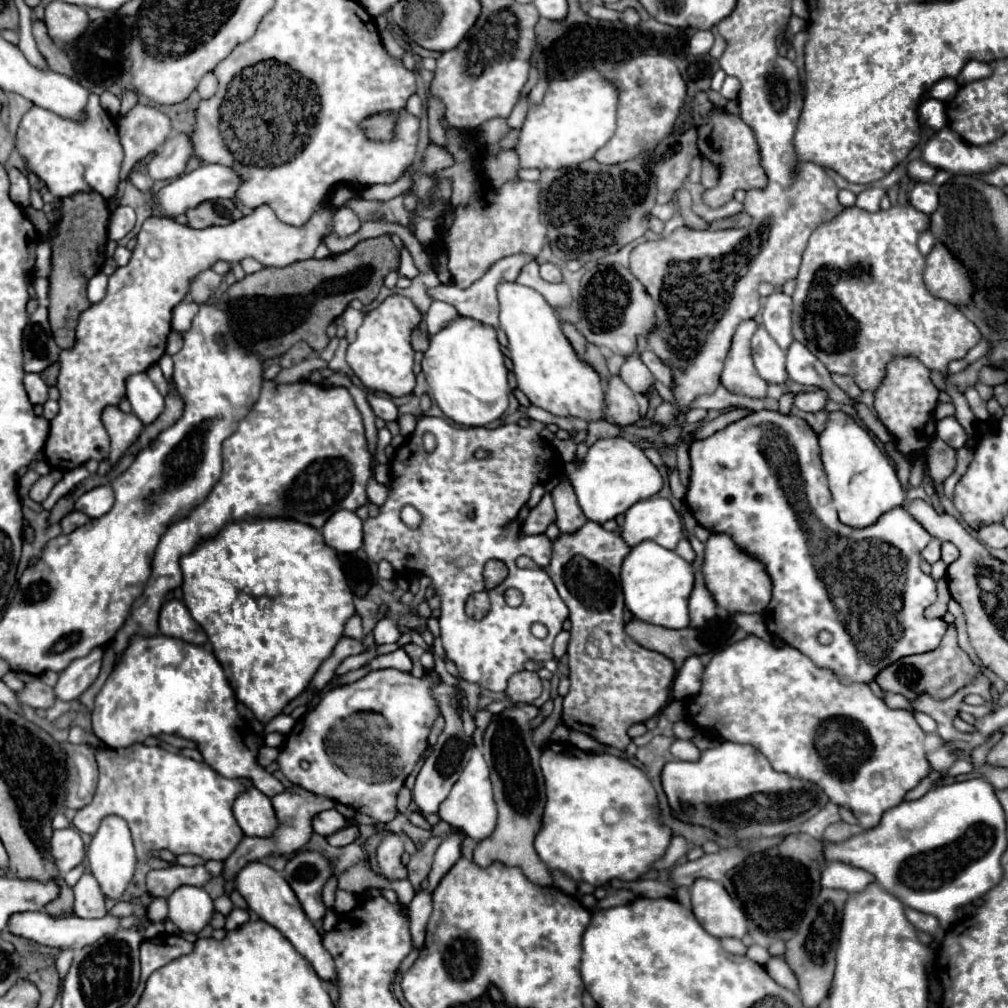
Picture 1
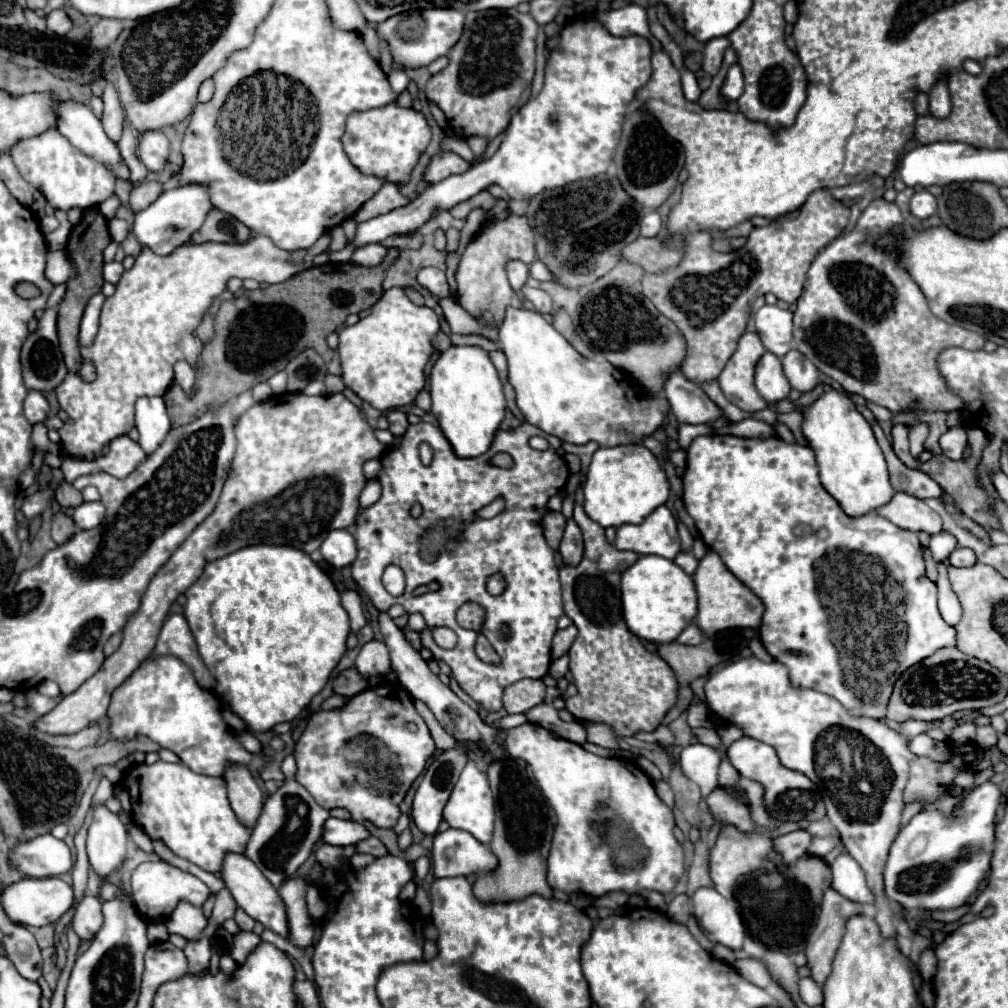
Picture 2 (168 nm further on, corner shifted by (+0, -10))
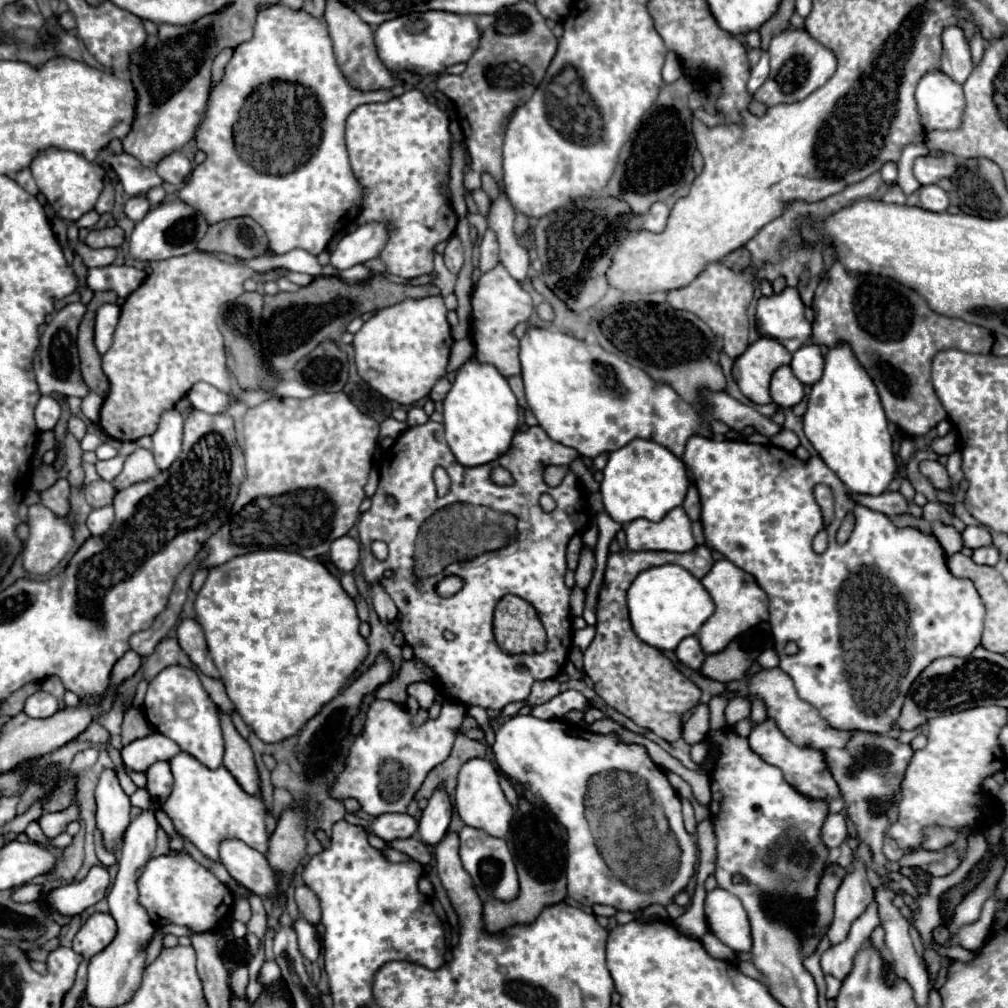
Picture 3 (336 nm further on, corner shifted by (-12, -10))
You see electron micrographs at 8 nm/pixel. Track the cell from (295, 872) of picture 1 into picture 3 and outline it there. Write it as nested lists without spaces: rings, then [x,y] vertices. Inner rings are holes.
[[[299,918],[293,924],[293,928],[295,928],[297,936],[299,936],[299,950],[301,950],[301,954],[307,960],[315,962],[317,956],[319,956],[319,948],[321,948],[319,946],[319,938],[317,938],[317,930],[307,920],[303,920],[303,918]]]

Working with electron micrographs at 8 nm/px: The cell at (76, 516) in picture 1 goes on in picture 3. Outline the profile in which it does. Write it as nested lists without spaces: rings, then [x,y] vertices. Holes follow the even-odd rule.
[[[59,478],[51,488],[47,488],[47,490],[41,492],[41,502],[47,508],[51,508],[55,514],[65,516],[71,510],[71,506],[69,506],[69,494],[71,494],[69,482],[65,478]]]

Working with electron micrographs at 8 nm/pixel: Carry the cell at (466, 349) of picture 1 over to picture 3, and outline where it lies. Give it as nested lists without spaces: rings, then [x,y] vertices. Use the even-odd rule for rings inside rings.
[[[469,360],[459,368],[453,388],[443,400],[443,418],[445,440],[451,452],[459,464],[471,468],[493,462],[509,450],[519,422],[519,406],[505,376],[501,376],[497,368]]]

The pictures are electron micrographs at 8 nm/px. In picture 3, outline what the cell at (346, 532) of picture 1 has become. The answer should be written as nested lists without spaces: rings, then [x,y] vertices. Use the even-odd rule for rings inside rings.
[[[341,536],[331,544],[331,560],[341,572],[351,572],[359,562],[359,544],[351,536]]]

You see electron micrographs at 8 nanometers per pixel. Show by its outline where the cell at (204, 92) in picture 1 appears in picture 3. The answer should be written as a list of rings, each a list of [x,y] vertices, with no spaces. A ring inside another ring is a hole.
[[[225,48],[225,50],[221,50],[221,52],[215,56],[215,60],[213,60],[213,82],[211,82],[211,86],[215,86],[215,84],[221,80],[223,70],[225,70],[225,66],[227,66],[231,54],[233,54],[233,50],[231,50],[231,48]]]

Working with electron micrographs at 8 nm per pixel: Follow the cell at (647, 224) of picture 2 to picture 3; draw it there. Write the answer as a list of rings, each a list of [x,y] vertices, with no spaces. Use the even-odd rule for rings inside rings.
[[[655,202],[643,218],[643,228],[651,230],[651,232],[663,232],[663,228],[667,224],[667,218],[669,218],[667,204],[665,202]]]

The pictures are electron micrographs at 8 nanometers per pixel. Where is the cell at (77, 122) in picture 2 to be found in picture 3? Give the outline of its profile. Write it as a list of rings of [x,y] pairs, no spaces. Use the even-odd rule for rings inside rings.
[[[103,148],[101,158],[113,166],[115,174],[119,176],[119,182],[123,184],[123,188],[129,196],[147,194],[151,188],[163,184],[163,180],[157,176],[157,172],[153,168],[145,168],[145,166],[137,164],[137,160],[133,160],[133,156],[129,156],[129,154],[115,156],[107,148]]]

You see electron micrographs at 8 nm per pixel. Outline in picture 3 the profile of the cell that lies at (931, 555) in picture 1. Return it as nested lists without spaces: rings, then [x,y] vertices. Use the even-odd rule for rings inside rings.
[[[967,526],[961,536],[963,536],[965,546],[969,546],[973,550],[981,548],[981,546],[991,546],[993,544],[991,542],[991,534],[989,534],[989,530],[985,526]]]

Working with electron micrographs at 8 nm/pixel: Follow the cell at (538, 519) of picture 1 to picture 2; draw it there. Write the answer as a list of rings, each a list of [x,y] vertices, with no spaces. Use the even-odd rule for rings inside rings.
[[[547,512],[547,514],[543,514],[541,526],[543,526],[543,536],[545,536],[547,544],[553,550],[557,550],[563,530],[565,530],[565,516],[561,512]]]

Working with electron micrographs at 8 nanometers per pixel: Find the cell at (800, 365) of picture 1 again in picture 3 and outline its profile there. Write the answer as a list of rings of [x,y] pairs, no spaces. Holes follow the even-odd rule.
[[[807,344],[793,354],[791,370],[803,384],[815,384],[823,372],[823,352],[815,344]]]

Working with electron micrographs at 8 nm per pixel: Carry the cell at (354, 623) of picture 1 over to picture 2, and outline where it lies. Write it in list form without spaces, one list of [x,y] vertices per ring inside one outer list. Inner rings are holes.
[[[347,590],[341,594],[343,608],[347,610],[349,620],[351,620],[351,632],[359,632],[367,624],[365,614],[363,614],[363,606],[361,606],[363,602],[359,595],[360,593],[356,590]]]

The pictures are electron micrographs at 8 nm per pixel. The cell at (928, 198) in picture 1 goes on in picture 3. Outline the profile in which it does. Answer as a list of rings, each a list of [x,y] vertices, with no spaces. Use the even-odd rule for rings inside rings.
[[[937,184],[921,186],[919,198],[921,198],[921,208],[925,208],[929,212],[945,212],[949,206],[947,192],[943,188],[939,188]]]

